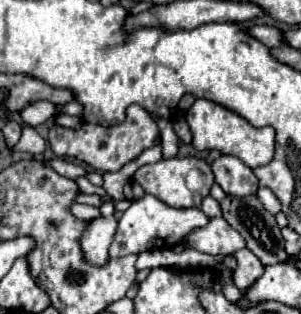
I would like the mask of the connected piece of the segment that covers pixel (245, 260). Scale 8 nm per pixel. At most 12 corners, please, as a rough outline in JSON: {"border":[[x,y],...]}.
{"border":[[247,248],[237,250],[233,284],[249,290],[265,266]]}

